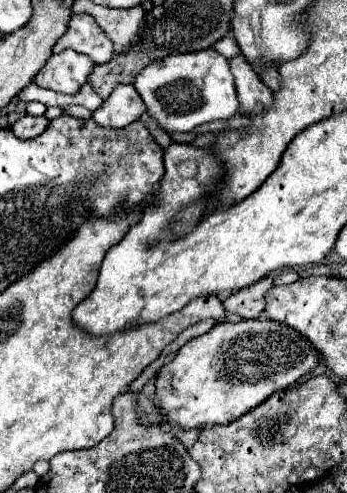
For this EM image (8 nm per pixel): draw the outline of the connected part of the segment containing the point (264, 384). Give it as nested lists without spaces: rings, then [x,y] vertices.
[[[240,320],[240,322],[220,322],[206,334],[186,342],[178,354],[160,368],[156,376],[158,398],[164,400],[160,408],[170,404],[170,412],[164,410],[170,420],[174,420],[182,428],[198,428],[198,426],[216,426],[230,424],[242,414],[250,412],[258,404],[262,404],[270,394],[290,388],[296,380],[308,374],[316,364],[322,362],[320,352],[306,340],[302,334],[282,322],[274,320]]]

